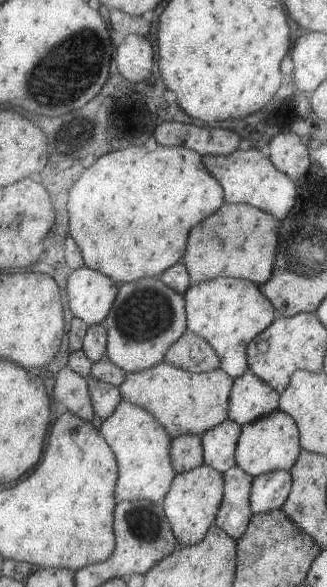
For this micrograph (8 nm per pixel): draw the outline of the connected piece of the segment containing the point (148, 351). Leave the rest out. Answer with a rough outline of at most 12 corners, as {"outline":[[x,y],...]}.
{"outline":[[159,277],[120,284],[106,358],[164,363],[188,332],[185,295]]}

